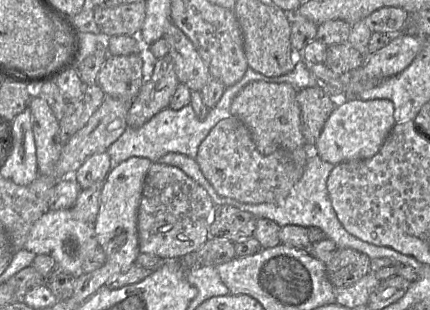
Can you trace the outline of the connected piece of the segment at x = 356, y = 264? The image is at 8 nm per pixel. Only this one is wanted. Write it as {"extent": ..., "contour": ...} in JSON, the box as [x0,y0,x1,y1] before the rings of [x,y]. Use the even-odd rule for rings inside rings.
{"extent":[325,248,371,288],"contour":[[[338,248],[332,259],[325,264],[328,280],[334,288],[353,285],[371,270],[371,259],[364,253],[350,248]]]}

